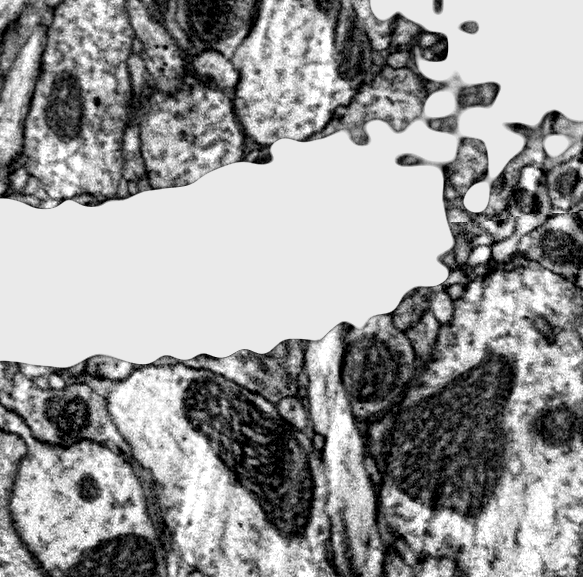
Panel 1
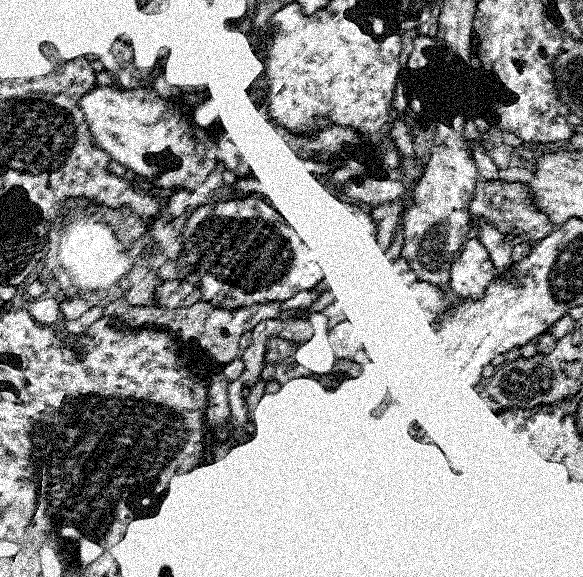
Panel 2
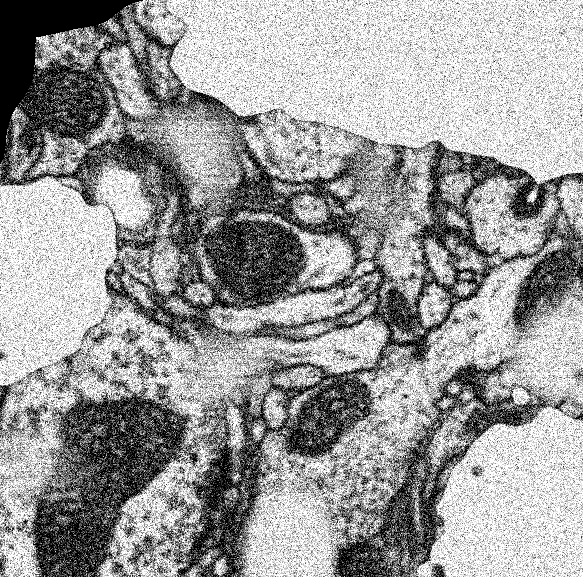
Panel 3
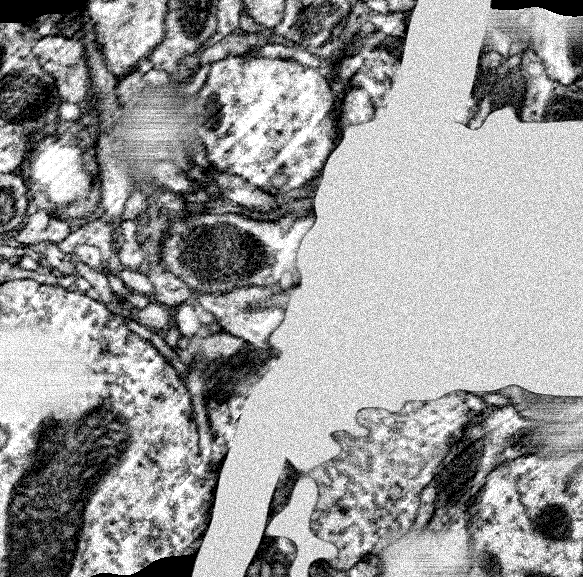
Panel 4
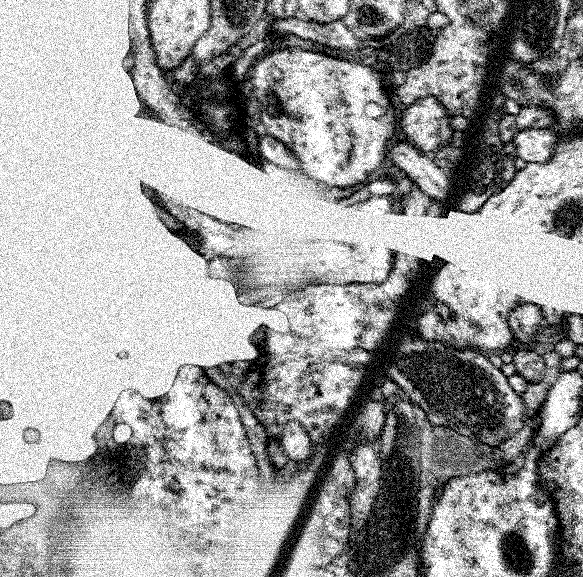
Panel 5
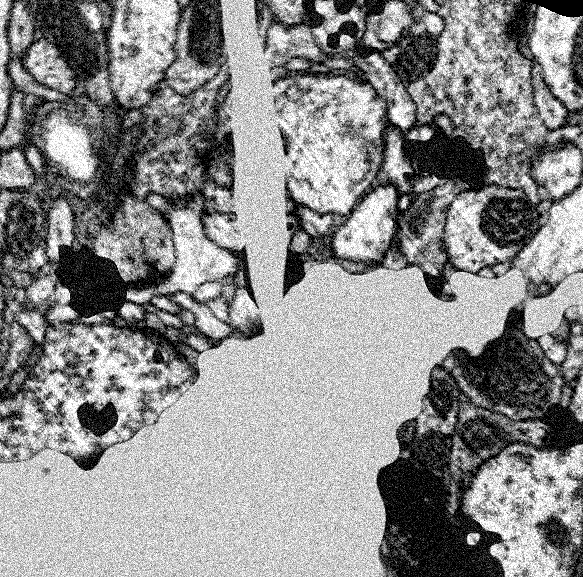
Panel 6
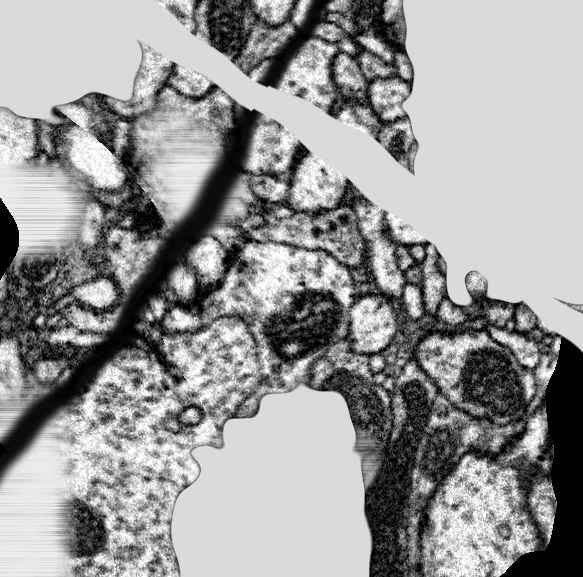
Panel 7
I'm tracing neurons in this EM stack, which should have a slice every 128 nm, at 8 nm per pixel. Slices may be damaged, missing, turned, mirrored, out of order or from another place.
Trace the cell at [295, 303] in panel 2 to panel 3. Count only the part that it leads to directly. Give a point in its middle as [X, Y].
[363, 268]

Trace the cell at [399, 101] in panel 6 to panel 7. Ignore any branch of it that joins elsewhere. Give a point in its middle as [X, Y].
[372, 67]

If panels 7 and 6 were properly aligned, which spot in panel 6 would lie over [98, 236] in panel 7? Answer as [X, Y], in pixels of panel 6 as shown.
[62, 204]

